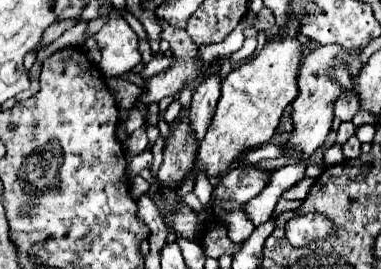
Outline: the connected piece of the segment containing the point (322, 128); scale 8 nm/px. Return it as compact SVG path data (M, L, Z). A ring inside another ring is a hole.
M329 44L329 46L317 46L313 52L309 52L307 56L303 56L301 60L301 68L299 68L299 94L297 98L293 100L293 112L291 112L291 118L293 118L293 132L291 132L291 138L289 138L289 144L291 144L291 152L289 156L297 154L297 152L303 152L305 158L309 158L327 138L329 134L329 128L331 128L331 122L333 122L333 104L335 100L345 94L343 92L343 86L333 78L329 76L329 68L333 66L333 60L341 62L343 66L347 66L349 70L349 76L351 76L351 92L357 94L355 90L355 78L359 76L359 72L363 70L363 62L361 62L361 54L363 54L363 48L355 48L355 50L339 50L337 44Z

